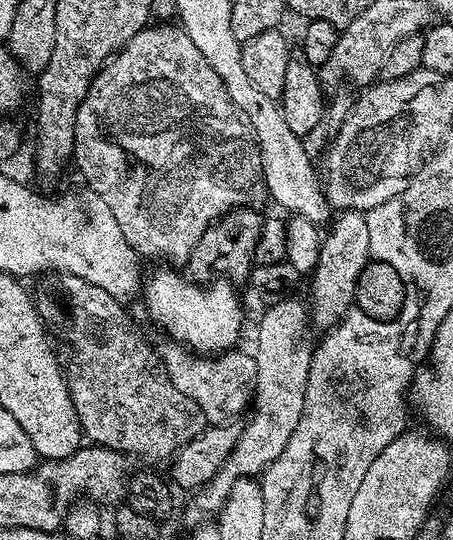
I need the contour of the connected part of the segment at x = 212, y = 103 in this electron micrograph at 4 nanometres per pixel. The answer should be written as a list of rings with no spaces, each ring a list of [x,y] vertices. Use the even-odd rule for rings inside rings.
[[[150,24],[148,27],[140,29],[129,42],[117,50],[105,66],[97,73],[97,78],[91,83],[87,95],[77,112],[75,119],[75,135],[73,136],[73,161],[79,172],[85,176],[84,184],[88,188],[94,189],[107,203],[107,208],[111,215],[115,215],[115,223],[119,223],[119,231],[123,231],[123,239],[127,239],[130,247],[136,251],[142,258],[145,257],[162,257],[162,262],[170,266],[177,267],[188,262],[191,251],[195,251],[195,245],[199,239],[213,225],[215,221],[221,220],[226,213],[233,212],[234,209],[244,209],[252,206],[253,201],[257,201],[262,196],[266,196],[267,190],[263,180],[261,170],[261,151],[256,144],[247,141],[247,125],[239,116],[236,109],[233,108],[231,99],[223,87],[223,79],[215,75],[211,63],[203,59],[199,47],[191,43],[191,39],[186,35],[185,30],[173,25],[156,25]],[[213,137],[217,140],[218,149],[213,149]]]

